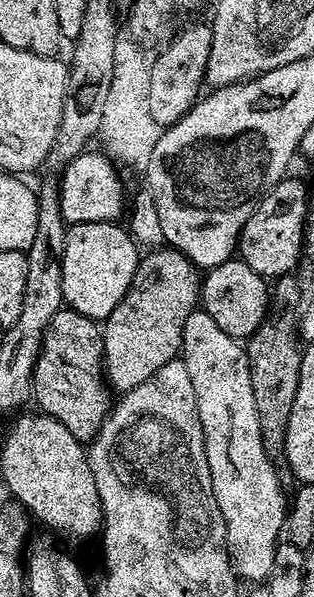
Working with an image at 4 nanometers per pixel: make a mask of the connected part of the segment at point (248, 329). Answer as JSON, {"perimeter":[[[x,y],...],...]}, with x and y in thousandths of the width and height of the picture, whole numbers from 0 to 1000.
{"perimeter":[[[732,434],[650,459],[634,511],[659,528],[672,528],[672,534],[685,534],[685,541],[697,541],[697,548],[710,548],[710,554],[723,554],[723,561],[790,568],[841,541],[860,523],[863,484],[847,466],[799,454],[780,437]]]}

